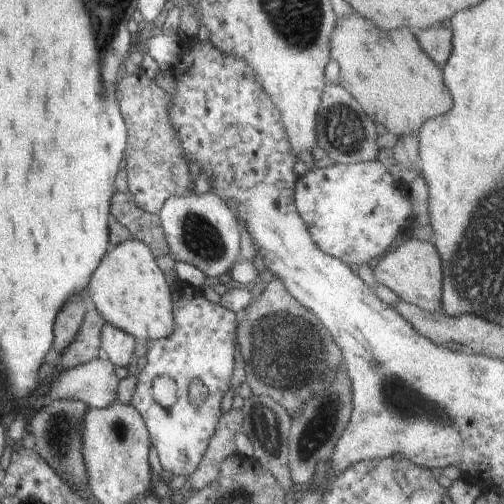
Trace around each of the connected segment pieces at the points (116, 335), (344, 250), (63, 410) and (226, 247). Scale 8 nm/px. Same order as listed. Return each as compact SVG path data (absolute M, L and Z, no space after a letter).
M108 322L104 325L101 332L101 347L110 362L115 366L127 367L130 364L130 358L134 356L136 340L132 334L118 330L116 326Z
M357 162L352 164L336 163L325 168L316 168L302 174L295 188L295 206L302 218L311 239L322 252L338 258L348 264L368 265L373 267L380 258L396 245L400 233L410 226L412 203L409 201L406 184L392 178L388 167L382 162Z
M72 400L52 401L42 410L38 410L32 420L26 424L26 430L34 436L34 450L52 470L66 484L86 497L89 493L87 483L86 467L82 458L82 418L86 414L86 408L82 402Z
M214 192L170 196L162 205L159 216L170 256L175 261L198 268L206 277L216 277L230 272L235 261L239 259L239 223L226 202Z

